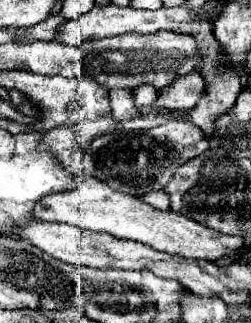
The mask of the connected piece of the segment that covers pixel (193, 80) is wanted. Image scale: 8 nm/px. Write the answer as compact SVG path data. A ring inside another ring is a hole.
M201 74L177 78L173 86L159 90L159 104L167 110L191 110L205 94L207 82Z

